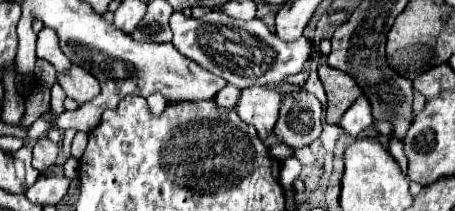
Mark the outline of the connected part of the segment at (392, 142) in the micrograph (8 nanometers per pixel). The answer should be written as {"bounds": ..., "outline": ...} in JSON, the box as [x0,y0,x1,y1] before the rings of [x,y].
{"bounds":[389,138,407,176],"outline":[[[391,138],[389,140],[389,152],[394,157],[394,159],[398,162],[402,173],[406,176],[407,175],[407,158],[403,153],[403,144],[397,138]]]}

